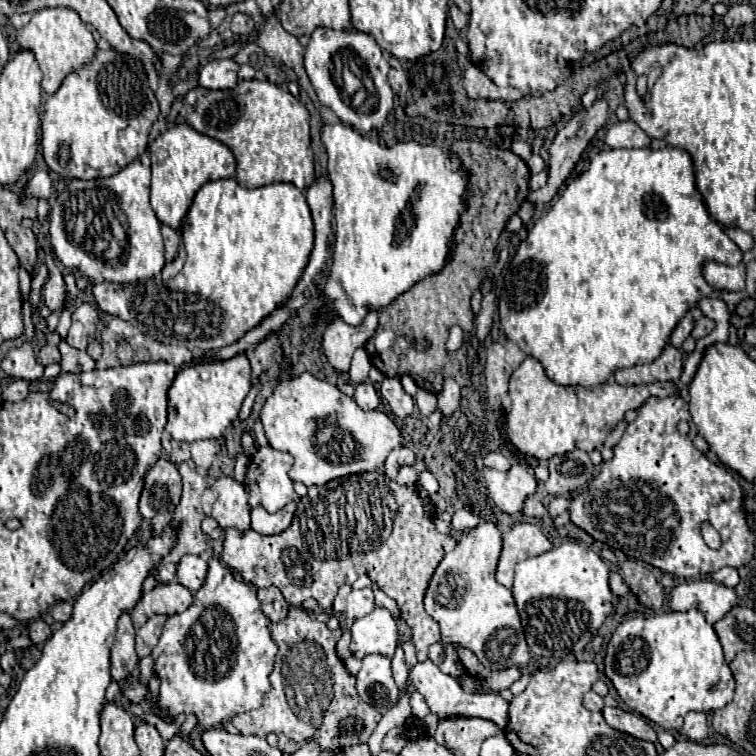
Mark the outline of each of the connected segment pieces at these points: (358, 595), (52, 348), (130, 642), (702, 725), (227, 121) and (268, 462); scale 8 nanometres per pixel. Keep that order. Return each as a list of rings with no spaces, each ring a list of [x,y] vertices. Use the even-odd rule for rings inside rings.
[[[362,588],[362,590],[352,590],[348,600],[346,600],[346,620],[352,622],[368,615],[375,608],[374,596],[370,588]]]
[[[56,332],[48,336],[46,344],[40,348],[40,354],[38,354],[38,362],[40,362],[42,366],[48,366],[48,364],[54,364],[54,362],[60,362],[58,342],[60,342],[60,336],[58,336]]]
[[[122,614],[118,620],[118,630],[114,636],[114,646],[112,646],[112,680],[122,682],[128,674],[136,670],[138,656],[134,648],[134,624],[130,620],[130,614]]]
[[[688,712],[686,718],[684,718],[682,734],[686,734],[686,736],[688,736],[690,740],[694,740],[694,742],[704,740],[706,734],[708,734],[706,714],[702,714],[702,712]]]
[[[240,80],[230,90],[192,88],[186,98],[186,120],[210,138],[226,144],[238,162],[236,182],[260,188],[272,182],[292,182],[306,190],[314,182],[314,154],[310,148],[310,116],[298,98],[268,80]]]
[[[270,446],[258,448],[256,454],[250,456],[250,464],[248,464],[248,472],[246,472],[246,480],[244,480],[244,488],[250,496],[250,506],[262,506],[268,512],[278,512],[282,510],[286,504],[296,502],[298,494],[294,490],[292,480],[288,478],[288,470],[292,466],[292,456],[288,452],[278,452]]]

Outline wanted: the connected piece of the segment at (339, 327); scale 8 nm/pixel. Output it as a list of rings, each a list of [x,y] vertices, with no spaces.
[[[376,310],[368,312],[364,322],[358,326],[350,326],[342,318],[332,318],[326,326],[324,340],[322,340],[322,348],[324,348],[328,362],[338,372],[348,372],[354,350],[364,346],[374,336],[376,326],[378,326]]]

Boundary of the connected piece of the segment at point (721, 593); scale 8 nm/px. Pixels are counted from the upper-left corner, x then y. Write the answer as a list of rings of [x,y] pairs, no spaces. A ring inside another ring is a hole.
[[[692,580],[674,586],[670,590],[668,604],[674,612],[696,608],[706,616],[708,624],[714,624],[736,604],[736,594],[732,588],[714,580]]]

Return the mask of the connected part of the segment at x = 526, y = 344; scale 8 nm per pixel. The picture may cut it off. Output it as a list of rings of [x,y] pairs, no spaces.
[[[640,148],[640,150],[602,150],[600,154],[596,154],[588,166],[588,170],[584,174],[580,174],[578,178],[574,178],[566,190],[558,196],[558,200],[552,204],[552,208],[534,222],[534,226],[528,230],[528,236],[524,242],[520,242],[520,252],[516,250],[508,274],[504,278],[504,294],[500,294],[500,316],[502,316],[502,328],[504,334],[514,340],[518,344],[518,348],[522,352],[526,352],[528,356],[534,356],[546,370],[546,376],[560,384],[560,386],[572,386],[572,384],[580,384],[580,386],[596,386],[606,382],[616,370],[620,368],[630,368],[640,364],[650,364],[654,362],[666,342],[670,340],[670,334],[674,330],[674,326],[680,322],[680,318],[698,304],[700,298],[704,296],[712,296],[712,298],[722,298],[726,300],[726,304],[730,306],[730,310],[734,310],[734,306],[746,298],[746,292],[722,292],[712,288],[704,276],[702,276],[702,262],[714,260],[720,264],[728,264],[728,266],[736,266],[742,260],[742,252],[740,248],[724,234],[724,230],[720,228],[720,224],[716,224],[712,218],[708,216],[696,216],[696,214],[688,214],[688,212],[708,212],[700,192],[696,190],[694,184],[694,166],[692,166],[692,158],[686,150],[680,148],[662,148],[662,150],[650,150],[650,148]]]

